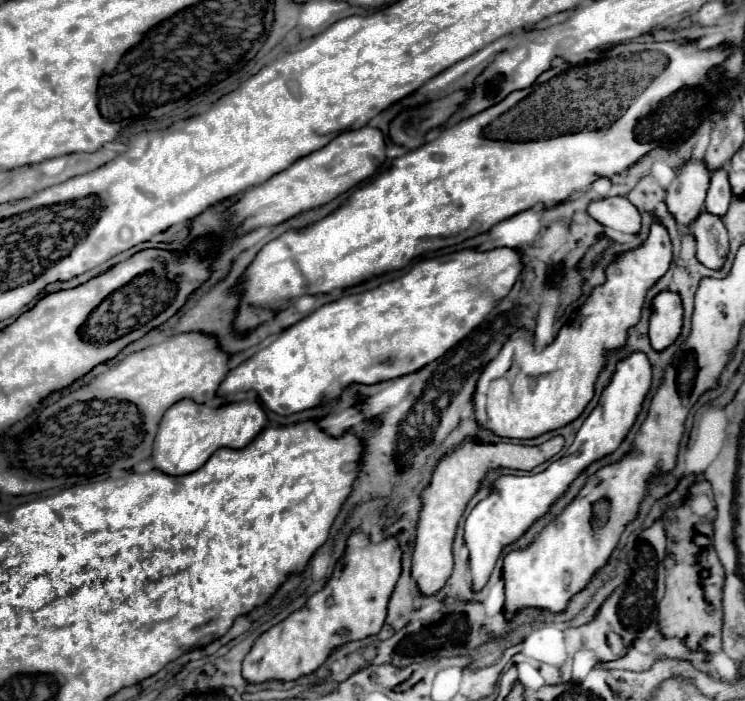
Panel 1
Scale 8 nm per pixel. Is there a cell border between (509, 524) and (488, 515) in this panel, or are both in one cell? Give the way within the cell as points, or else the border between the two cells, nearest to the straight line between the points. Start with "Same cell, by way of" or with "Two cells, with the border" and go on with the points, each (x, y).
Same cell, by way of (497, 520)

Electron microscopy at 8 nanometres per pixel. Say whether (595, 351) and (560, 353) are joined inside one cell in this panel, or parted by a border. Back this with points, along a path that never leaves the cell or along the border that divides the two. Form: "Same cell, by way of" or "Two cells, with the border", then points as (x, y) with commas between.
Same cell, by way of (579, 349)

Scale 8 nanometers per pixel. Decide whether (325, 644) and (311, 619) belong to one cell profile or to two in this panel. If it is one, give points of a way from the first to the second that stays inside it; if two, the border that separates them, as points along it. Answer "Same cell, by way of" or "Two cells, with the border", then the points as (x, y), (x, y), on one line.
Same cell, by way of (318, 632)

